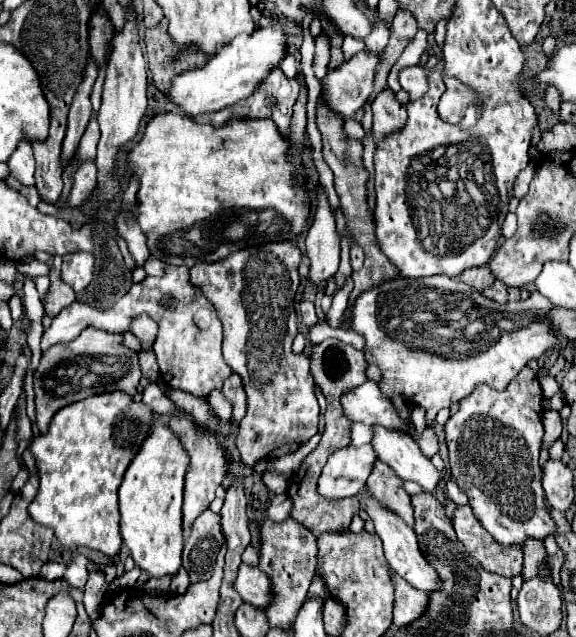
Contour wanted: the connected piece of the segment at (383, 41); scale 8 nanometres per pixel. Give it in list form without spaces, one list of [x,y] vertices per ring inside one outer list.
[[[378,21],[372,29],[372,35],[364,41],[366,43],[366,51],[370,53],[380,53],[386,45],[388,45],[388,39],[392,35],[392,23],[386,23],[386,21]]]

